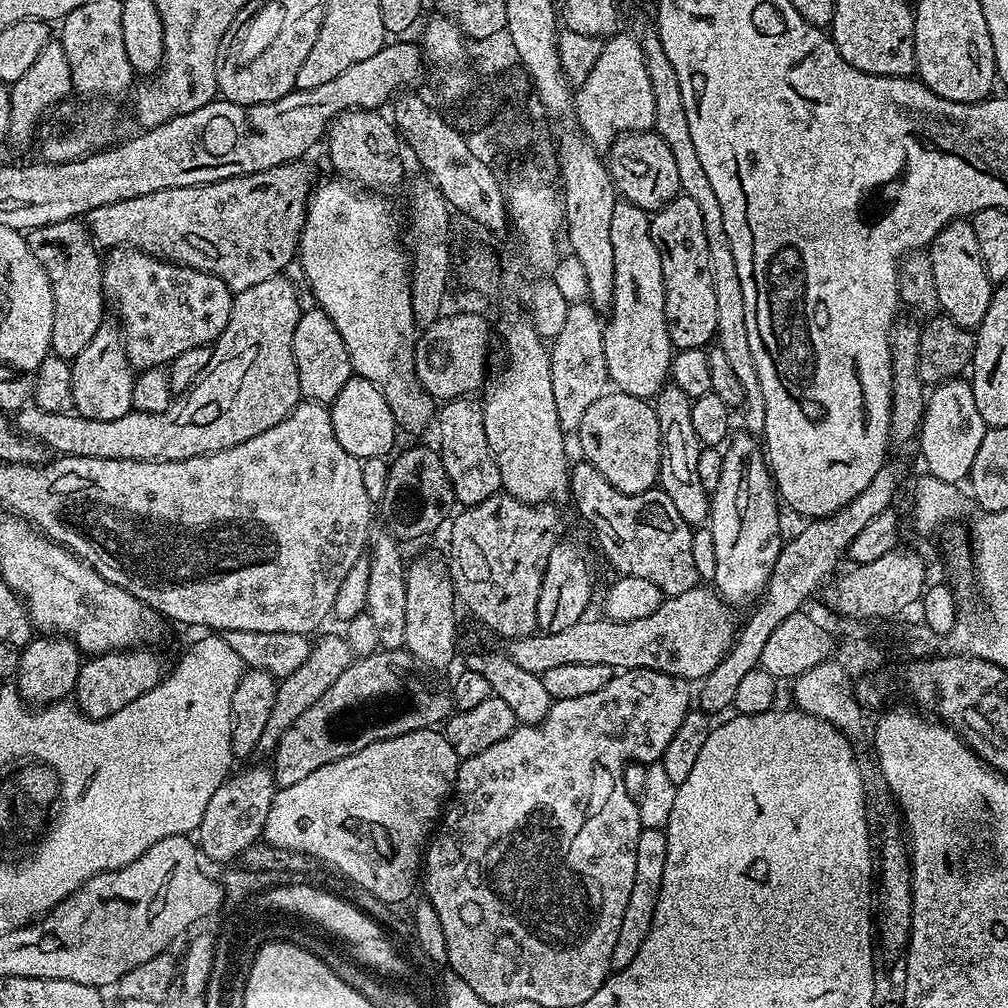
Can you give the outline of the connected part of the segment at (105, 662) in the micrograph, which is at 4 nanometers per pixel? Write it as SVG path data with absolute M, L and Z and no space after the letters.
M147 647L135 650L104 652L100 656L85 659L80 666L78 682L74 693L74 703L90 720L110 718L110 714L120 714L122 706L130 706L142 694L156 688L165 675L166 667Z

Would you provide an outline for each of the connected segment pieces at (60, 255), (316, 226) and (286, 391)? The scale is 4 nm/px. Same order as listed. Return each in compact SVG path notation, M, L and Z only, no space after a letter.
M80 218L66 222L50 222L50 226L38 226L27 233L26 239L30 251L34 253L34 258L42 262L42 270L46 270L46 278L50 278L50 286L54 294L54 326L50 329L51 355L60 356L71 362L78 354L82 354L82 350L86 350L90 338L98 334L98 326L106 319L101 249L89 234L87 223Z
M347 178L317 183L308 198L308 213L300 235L298 264L308 268L304 276L312 287L315 303L338 326L338 334L346 342L352 371L378 386L394 414L397 425L408 432L424 432L433 427L438 416L437 401L416 377L416 341L418 329L410 306L410 256L402 243L402 218L381 193L365 190Z
M281 274L235 293L230 322L216 339L210 366L163 414L135 410L122 418L95 420L75 414L48 413L37 406L15 413L16 432L40 441L60 456L119 460L185 460L238 446L270 426L278 426L302 397L294 362L294 326L302 311L296 288Z

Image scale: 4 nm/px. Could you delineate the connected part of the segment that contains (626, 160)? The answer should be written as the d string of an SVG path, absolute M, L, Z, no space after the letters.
M654 130L625 132L624 135L616 137L612 147L607 149L606 163L616 184L617 193L649 214L663 208L680 192L674 154L670 154L670 146L666 146L664 139Z

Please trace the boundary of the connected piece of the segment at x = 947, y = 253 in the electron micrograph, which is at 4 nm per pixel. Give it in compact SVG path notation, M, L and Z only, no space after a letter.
M971 219L951 220L932 239L926 249L926 255L930 258L930 266L934 266L940 312L949 316L958 326L969 330L979 328L992 301L994 281L986 274L982 250L978 250L978 237L974 234Z

